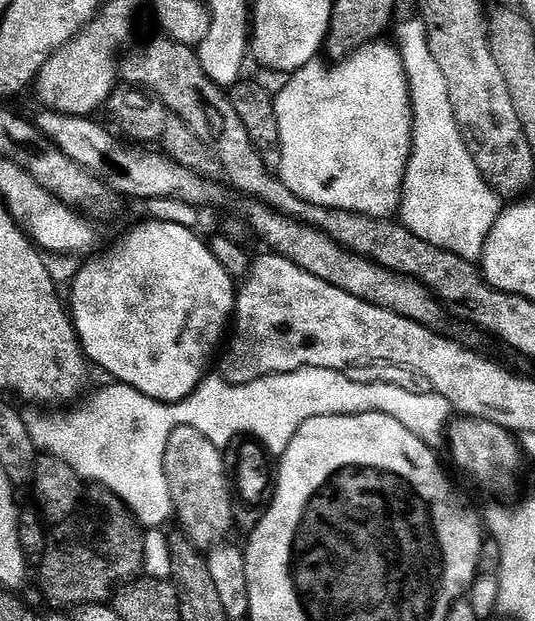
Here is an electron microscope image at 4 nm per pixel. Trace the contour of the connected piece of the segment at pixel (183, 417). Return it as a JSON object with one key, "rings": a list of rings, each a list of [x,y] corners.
{"rings":[[[308,367],[291,373],[274,373],[270,377],[261,377],[243,385],[229,385],[221,375],[207,375],[189,397],[173,403],[154,401],[132,387],[110,383],[107,389],[102,389],[95,395],[86,409],[80,409],[76,413],[66,414],[64,411],[61,412],[64,414],[56,417],[45,417],[42,414],[45,412],[30,407],[23,412],[22,418],[24,423],[28,423],[28,435],[32,435],[32,443],[36,443],[36,447],[43,454],[64,459],[64,463],[76,470],[79,477],[87,482],[95,481],[95,486],[109,489],[130,508],[139,525],[150,531],[158,531],[169,517],[171,520],[175,516],[170,480],[166,478],[164,471],[164,451],[176,427],[192,427],[219,447],[232,444],[241,433],[251,433],[266,444],[267,451],[274,459],[278,459],[284,451],[288,451],[288,443],[308,419],[352,413],[387,413],[404,423],[404,427],[408,427],[408,431],[412,431],[426,445],[438,447],[441,441],[443,443],[448,422],[451,420],[450,413],[452,414],[448,398],[434,391],[409,393],[398,385],[369,385],[366,381],[353,381],[352,378],[345,377],[346,375],[337,369]]]}

